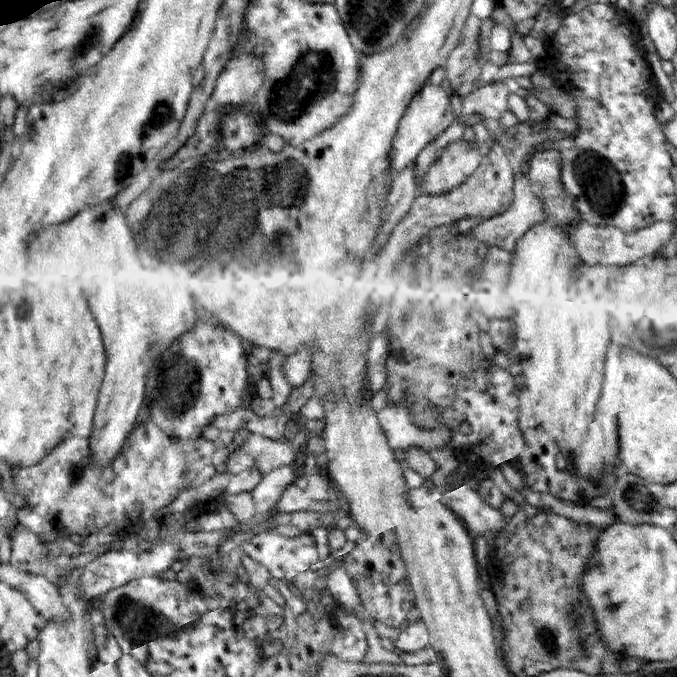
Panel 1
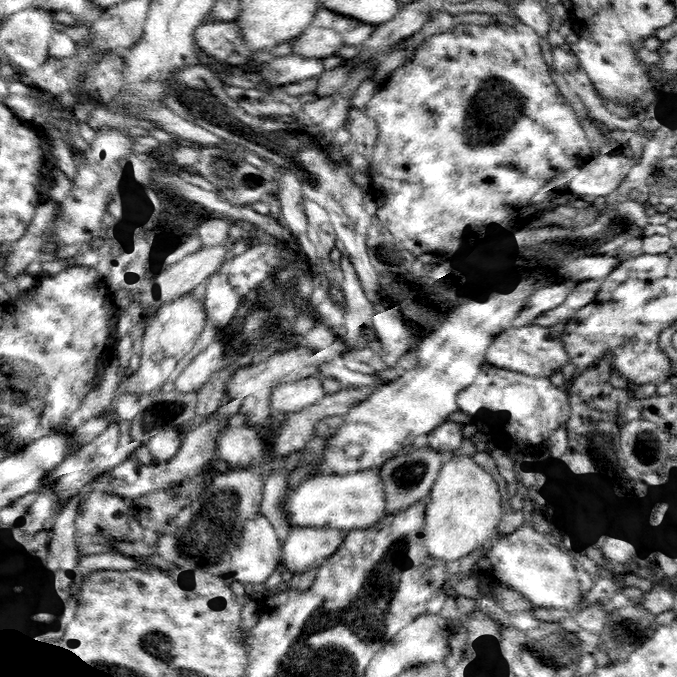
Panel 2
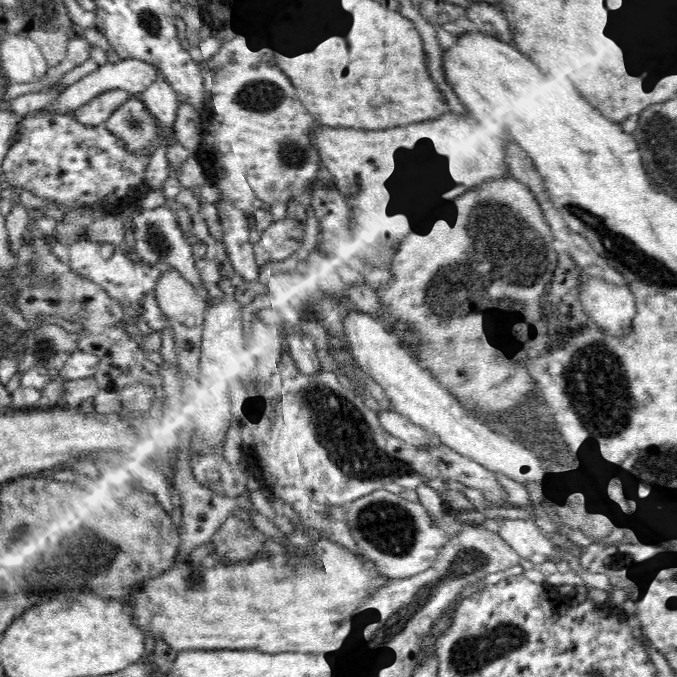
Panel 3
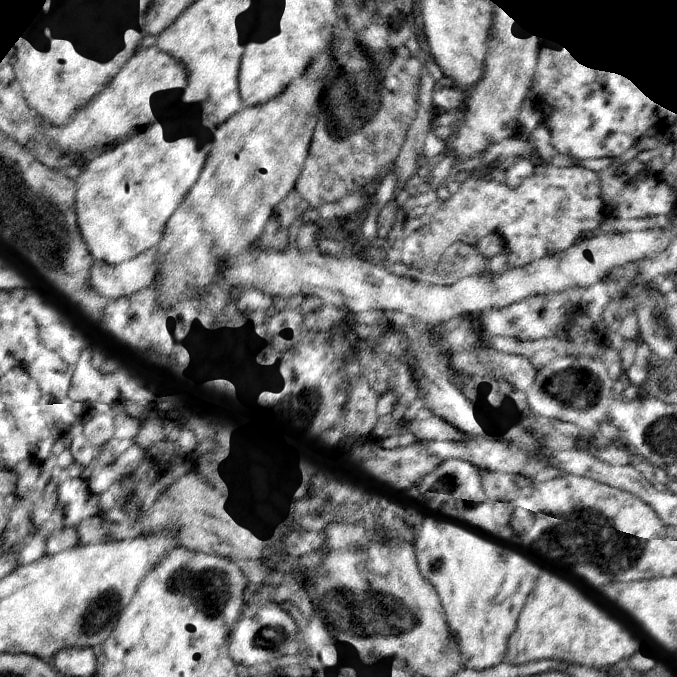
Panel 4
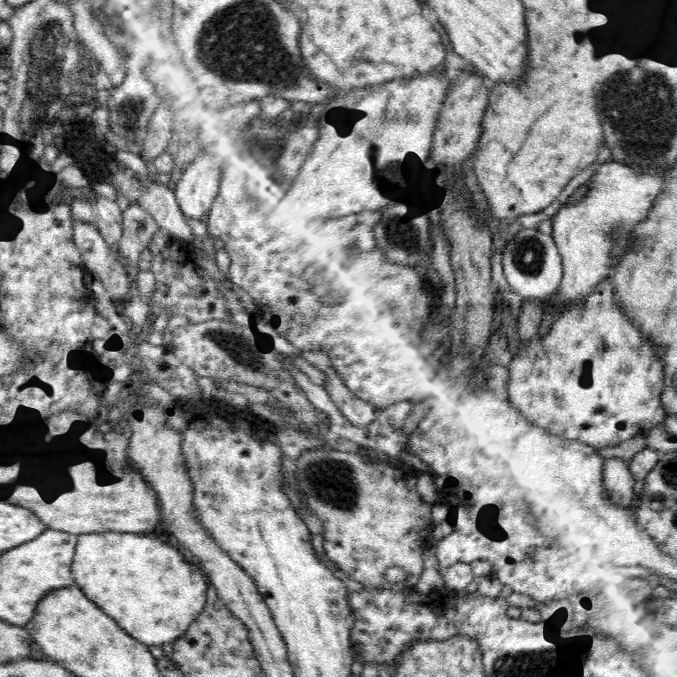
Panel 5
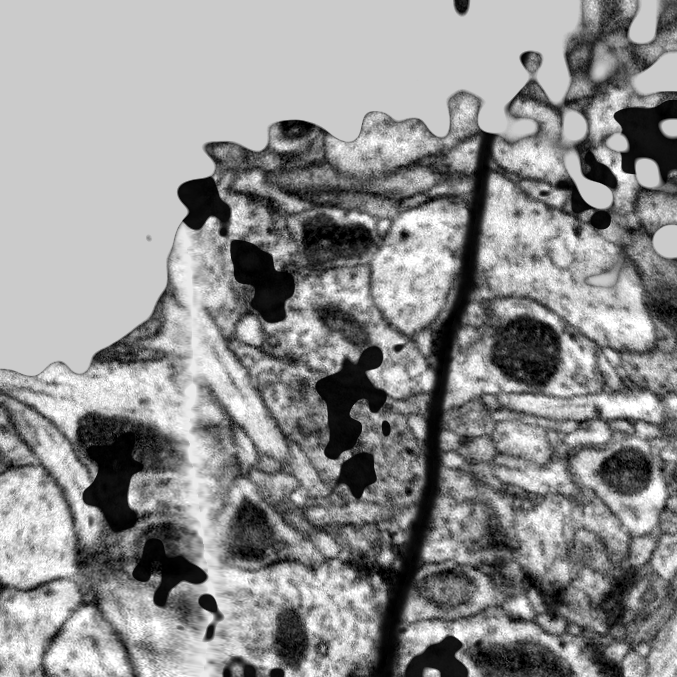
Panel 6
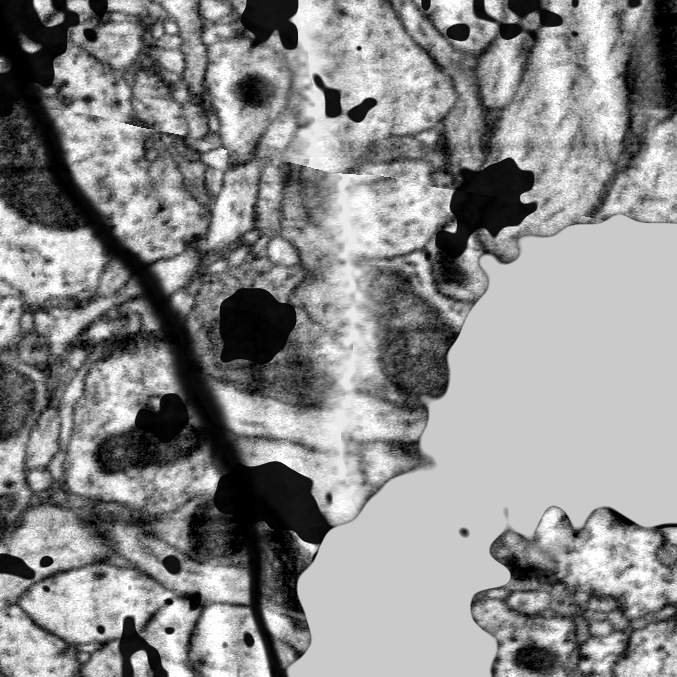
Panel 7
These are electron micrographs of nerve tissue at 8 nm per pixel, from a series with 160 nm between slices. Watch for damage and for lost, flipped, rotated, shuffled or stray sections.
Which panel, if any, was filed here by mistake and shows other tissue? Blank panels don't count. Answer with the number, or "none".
2

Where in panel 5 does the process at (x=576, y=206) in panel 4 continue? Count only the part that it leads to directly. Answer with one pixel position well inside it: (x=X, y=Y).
(x=41, y=299)

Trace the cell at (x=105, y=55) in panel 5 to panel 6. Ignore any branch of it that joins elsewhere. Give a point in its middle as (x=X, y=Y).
(x=541, y=480)

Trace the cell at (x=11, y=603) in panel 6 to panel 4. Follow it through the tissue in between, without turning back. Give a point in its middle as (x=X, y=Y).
(x=212, y=31)

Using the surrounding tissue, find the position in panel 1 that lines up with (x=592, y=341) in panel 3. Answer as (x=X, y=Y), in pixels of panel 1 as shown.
(x=259, y=114)

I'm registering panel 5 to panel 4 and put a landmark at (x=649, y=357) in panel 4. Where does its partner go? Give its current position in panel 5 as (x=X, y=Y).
(x=74, y=77)

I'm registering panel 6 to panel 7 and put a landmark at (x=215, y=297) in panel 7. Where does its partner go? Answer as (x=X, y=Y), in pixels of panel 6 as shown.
(x=397, y=465)

